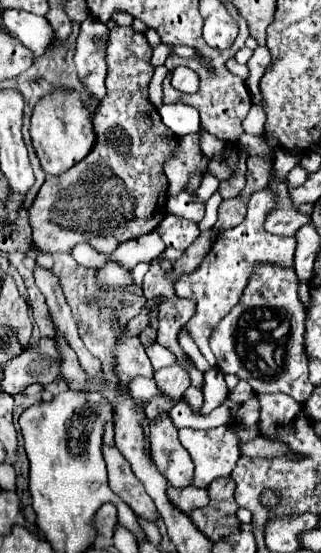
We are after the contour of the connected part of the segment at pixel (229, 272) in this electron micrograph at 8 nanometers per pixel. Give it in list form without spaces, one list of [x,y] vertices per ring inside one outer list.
[[[271,189],[253,193],[249,199],[249,209],[247,209],[245,221],[239,223],[237,227],[221,231],[217,235],[217,239],[211,247],[211,253],[215,257],[205,255],[205,259],[193,273],[181,275],[175,281],[175,293],[181,297],[191,297],[197,303],[195,315],[189,319],[189,323],[183,329],[191,335],[191,339],[197,343],[199,351],[207,357],[207,361],[211,365],[215,365],[215,355],[207,347],[209,335],[215,329],[215,325],[219,323],[219,319],[223,319],[239,303],[239,297],[241,297],[243,289],[247,287],[247,281],[253,275],[253,269],[259,263],[293,267],[293,255],[295,255],[295,247],[297,247],[295,235],[285,237],[285,235],[273,235],[273,233],[265,231],[267,213],[271,213],[275,207],[277,207],[277,199]]]

